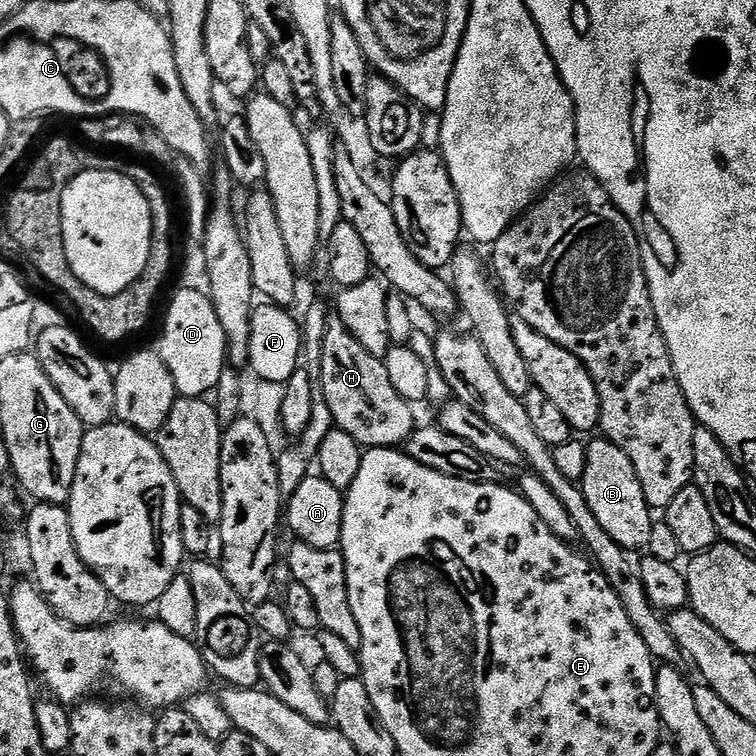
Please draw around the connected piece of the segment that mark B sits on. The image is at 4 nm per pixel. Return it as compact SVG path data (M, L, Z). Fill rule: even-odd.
M603 438L587 441L586 468L578 481L584 492L586 502L602 525L602 530L618 542L625 550L632 548L643 549L650 538L650 530L654 523L653 509L648 507L646 498L642 494L642 486L638 482L638 474L634 474L634 466L626 454L618 446Z

